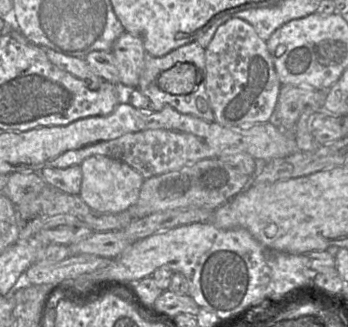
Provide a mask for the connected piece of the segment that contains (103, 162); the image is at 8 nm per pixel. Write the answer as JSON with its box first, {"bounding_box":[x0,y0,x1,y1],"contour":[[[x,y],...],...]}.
{"bounding_box":[80,155,144,213],"contour":[[[93,155],[80,164],[82,183],[80,198],[101,213],[120,213],[134,205],[140,195],[144,177],[126,163],[103,155]]]}

